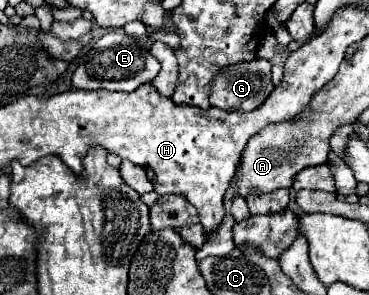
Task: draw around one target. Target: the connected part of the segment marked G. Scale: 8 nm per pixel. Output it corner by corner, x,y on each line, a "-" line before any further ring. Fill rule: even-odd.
254,58
224,68
212,86
212,106
224,110
252,110
274,90
270,62

